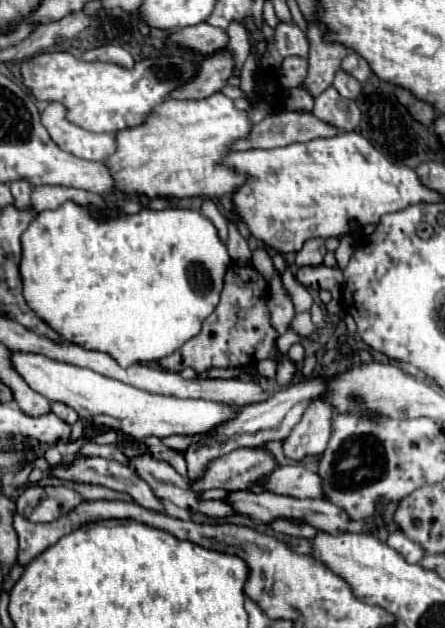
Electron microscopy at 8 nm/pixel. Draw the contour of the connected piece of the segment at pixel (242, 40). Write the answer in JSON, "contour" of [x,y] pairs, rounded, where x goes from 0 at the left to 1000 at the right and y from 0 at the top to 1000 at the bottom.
{"contour":[[[519,35],[510,41],[510,54],[515,54],[510,76],[524,83],[528,99],[533,99],[528,118],[542,118],[542,105],[546,105],[551,92],[560,89],[560,57],[555,57],[555,48],[537,35]]]}

